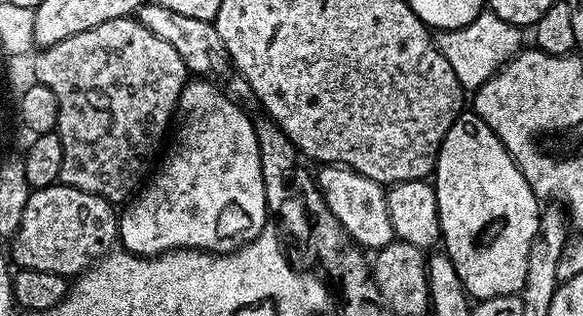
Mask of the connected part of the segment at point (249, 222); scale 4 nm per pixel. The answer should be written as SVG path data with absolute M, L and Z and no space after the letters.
M192 78L185 84L180 101L176 104L175 119L180 120L180 129L176 132L176 141L167 145L162 159L155 165L154 171L147 177L146 183L123 205L118 216L118 240L123 251L133 252L135 256L160 256L163 252L173 252L179 248L197 248L200 252L236 252L239 248L245 248L269 223L270 213L266 202L266 190L262 182L262 158L258 158L258 138L256 137L256 125L253 117L247 116L231 95L227 96L211 79Z

